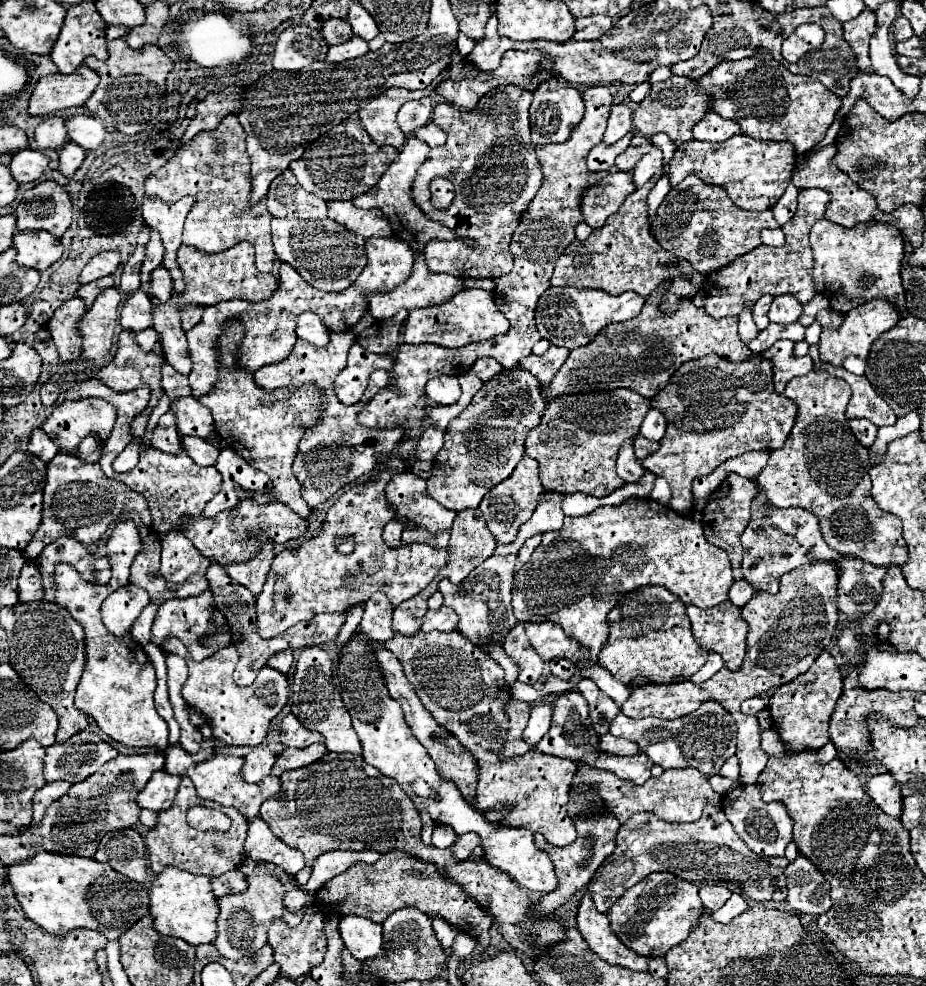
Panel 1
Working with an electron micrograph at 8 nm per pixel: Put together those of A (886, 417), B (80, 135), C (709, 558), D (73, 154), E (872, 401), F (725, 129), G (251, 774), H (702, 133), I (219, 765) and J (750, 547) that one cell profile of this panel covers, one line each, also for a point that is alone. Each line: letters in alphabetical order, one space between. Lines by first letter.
A E
B
C
D
F H
G
I
J

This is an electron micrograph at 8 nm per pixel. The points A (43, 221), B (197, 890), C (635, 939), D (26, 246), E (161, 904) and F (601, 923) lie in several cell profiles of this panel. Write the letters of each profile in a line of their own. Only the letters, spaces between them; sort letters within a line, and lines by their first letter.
A
B E
C
D
F

